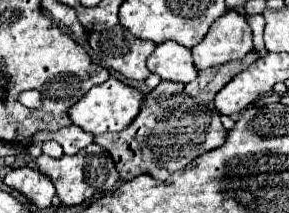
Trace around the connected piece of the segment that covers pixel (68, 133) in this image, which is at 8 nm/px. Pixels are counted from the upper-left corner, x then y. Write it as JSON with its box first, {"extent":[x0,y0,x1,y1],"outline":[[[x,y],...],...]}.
{"extent":[39,125,93,155],"outline":[[[77,125],[63,127],[63,129],[55,131],[55,133],[41,133],[39,139],[55,139],[63,147],[65,155],[75,155],[75,153],[79,153],[81,149],[85,149],[87,145],[93,143],[93,135],[85,133]]]}

